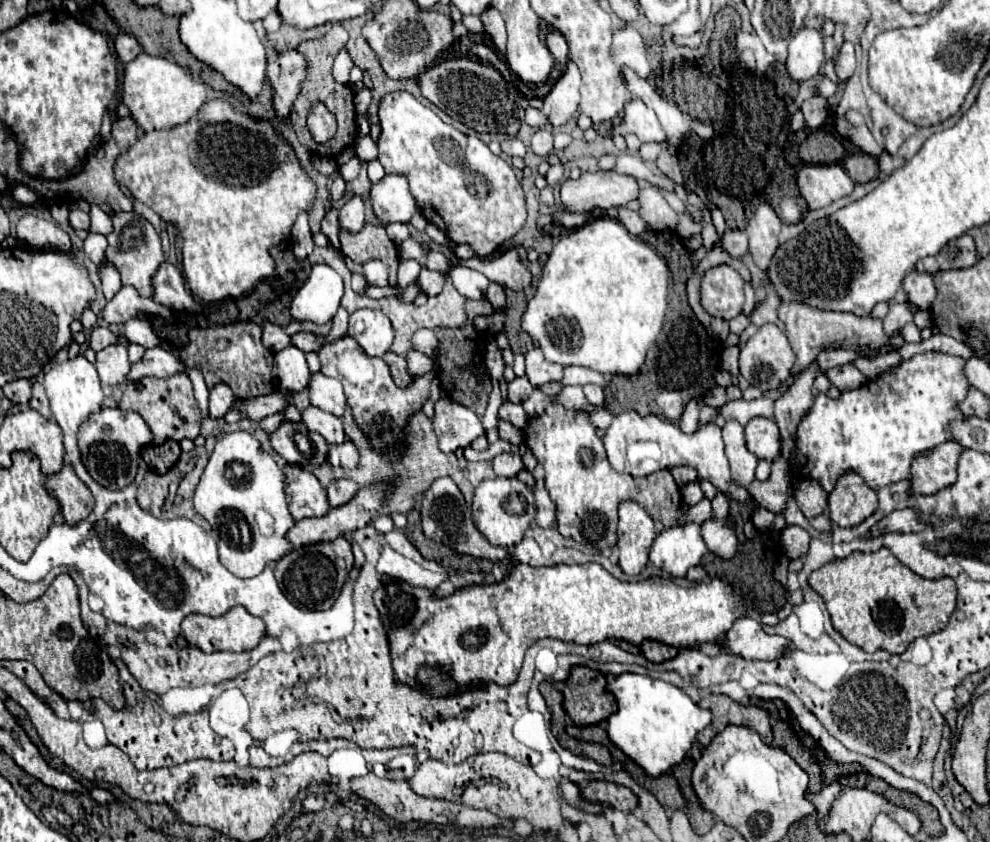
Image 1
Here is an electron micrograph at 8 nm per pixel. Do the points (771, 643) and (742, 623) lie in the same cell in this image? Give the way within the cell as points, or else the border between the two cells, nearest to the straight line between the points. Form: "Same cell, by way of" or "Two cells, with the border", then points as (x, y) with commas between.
Same cell, by way of (753, 644)

